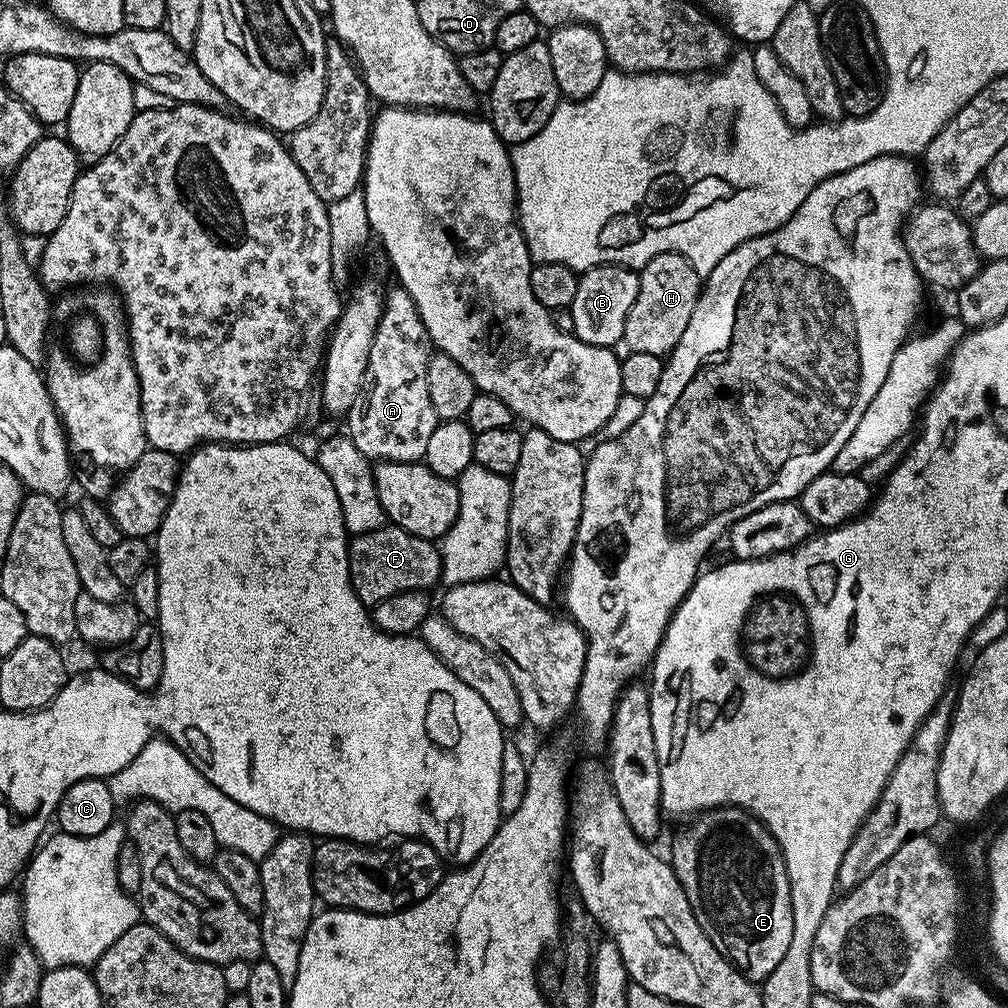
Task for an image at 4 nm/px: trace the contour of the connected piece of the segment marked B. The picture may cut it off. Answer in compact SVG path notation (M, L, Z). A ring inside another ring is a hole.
M599 264L579 273L578 291L574 293L571 311L574 316L574 334L582 342L599 348L619 345L626 330L626 314L638 298L639 271L622 264Z

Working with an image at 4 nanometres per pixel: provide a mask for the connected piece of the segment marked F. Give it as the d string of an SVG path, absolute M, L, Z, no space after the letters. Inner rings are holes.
M385 526L378 530L361 532L353 535L348 541L348 569L354 590L358 598L366 606L382 602L382 598L390 598L390 594L402 594L402 590L432 590L435 584L441 583L440 549L433 541L424 540L420 536L410 534L395 526Z

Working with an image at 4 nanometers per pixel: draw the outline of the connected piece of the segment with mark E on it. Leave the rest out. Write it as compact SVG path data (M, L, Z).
M710 808L687 821L688 828L672 844L670 863L676 872L682 890L686 890L686 902L694 910L698 926L714 942L718 954L726 958L753 982L763 982L785 957L790 938L794 936L794 914L790 902L790 882L778 842L763 822L751 816L743 808Z

